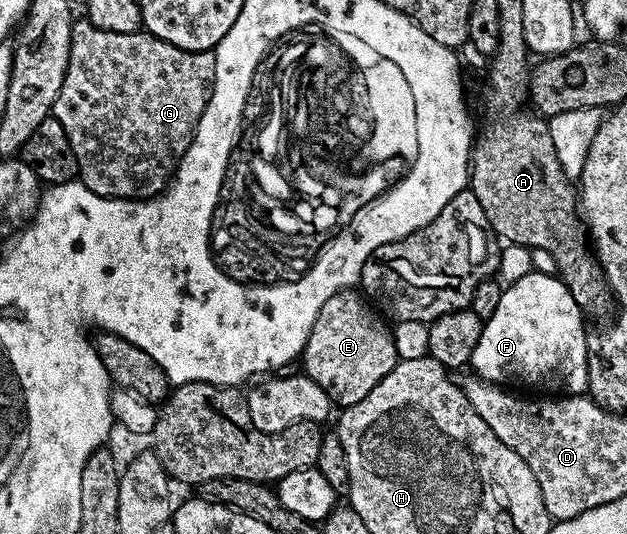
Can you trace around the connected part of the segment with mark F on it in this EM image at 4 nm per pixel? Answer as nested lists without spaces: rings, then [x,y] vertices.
[[[530,270],[529,275],[521,275],[510,287],[506,286],[499,297],[495,313],[481,324],[479,345],[471,360],[476,374],[487,383],[513,385],[522,383],[525,387],[538,387],[541,393],[564,393],[585,395],[589,390],[587,381],[587,349],[589,340],[585,331],[586,316],[581,314],[575,297],[556,274],[544,275]]]

